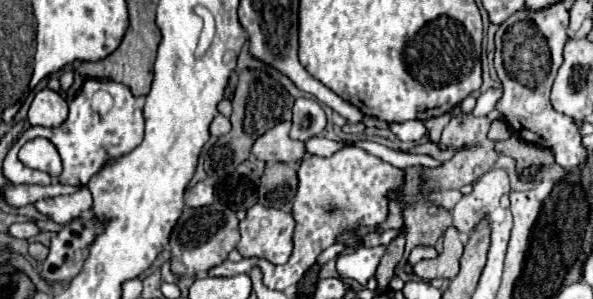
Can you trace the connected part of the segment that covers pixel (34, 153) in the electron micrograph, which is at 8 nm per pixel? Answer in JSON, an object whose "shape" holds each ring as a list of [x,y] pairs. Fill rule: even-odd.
{"shape":[[[43,138],[29,140],[19,150],[19,160],[27,166],[37,166],[39,170],[45,170],[49,174],[59,174],[59,170],[61,170],[61,160],[59,160],[55,146]]]}

